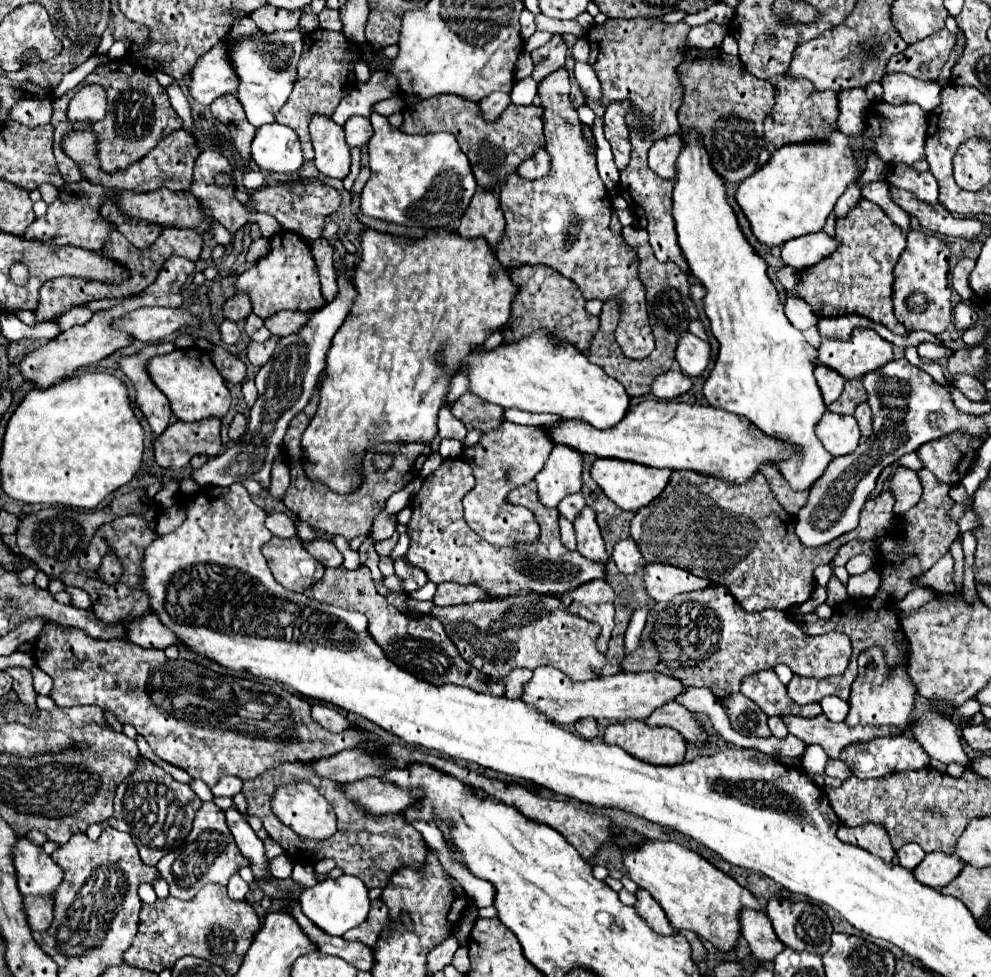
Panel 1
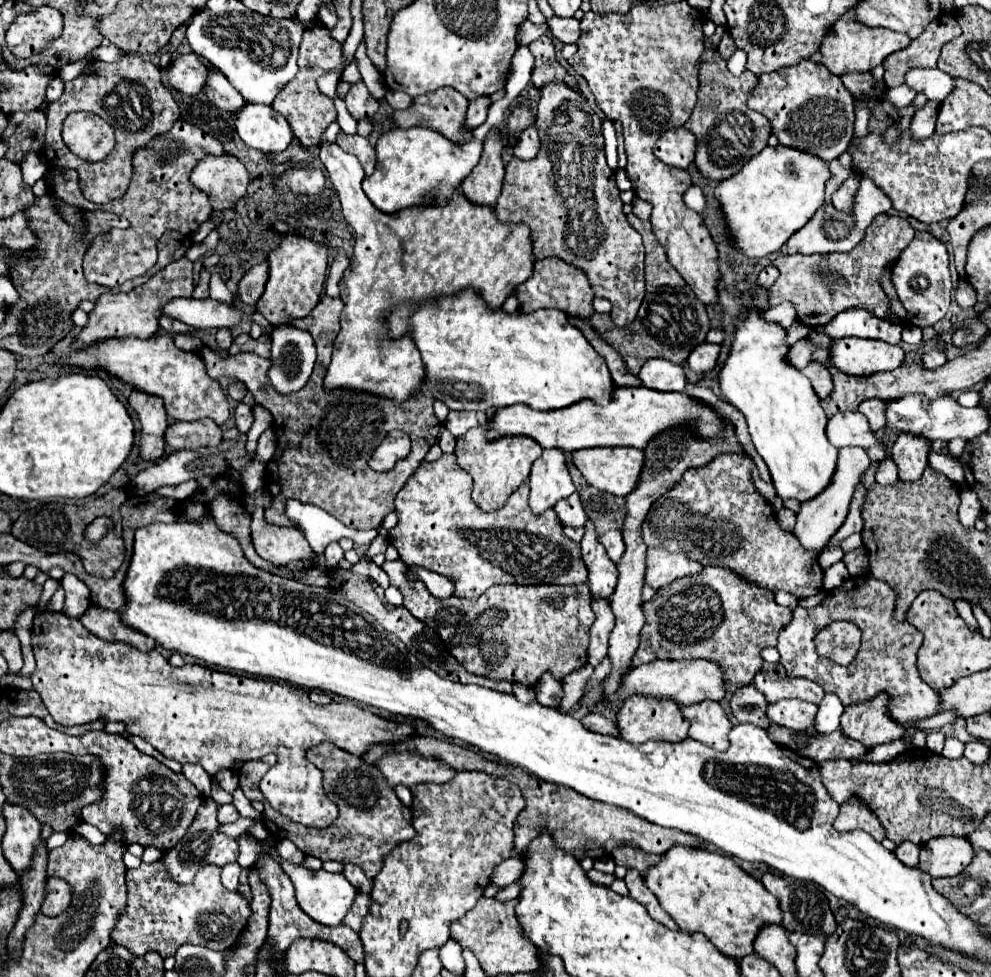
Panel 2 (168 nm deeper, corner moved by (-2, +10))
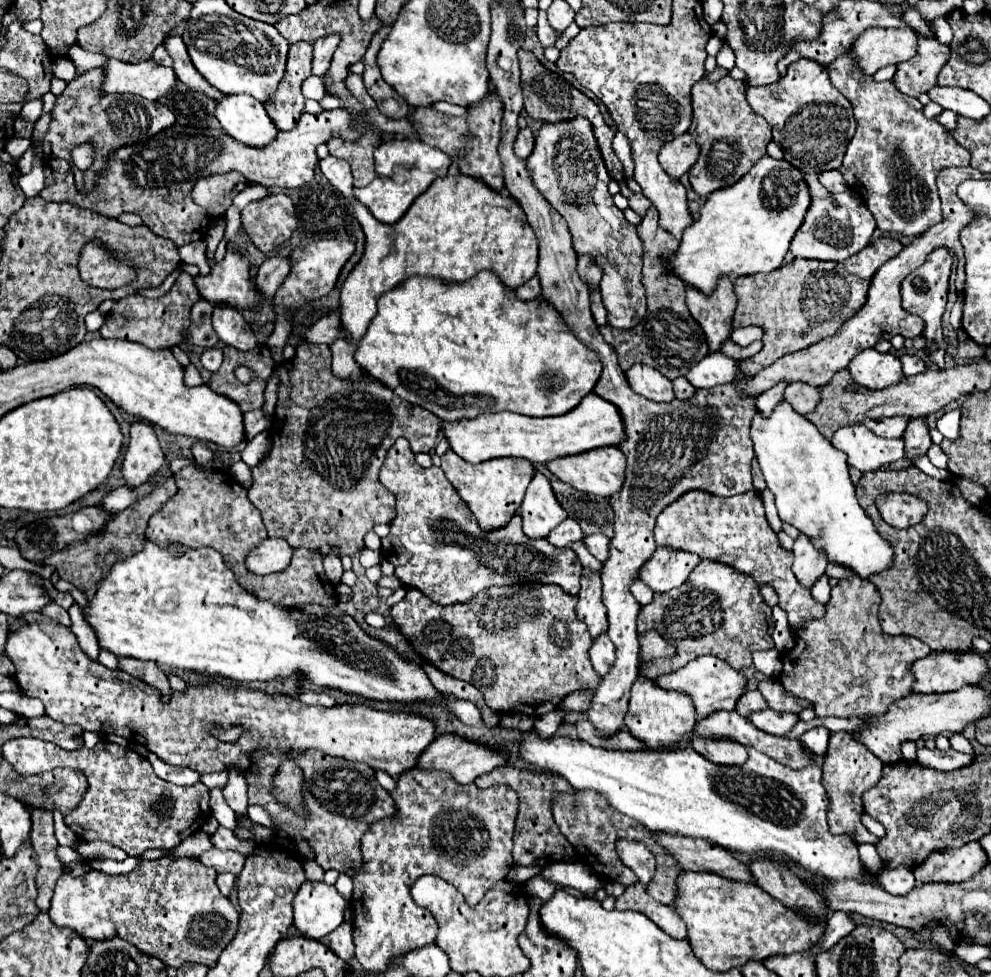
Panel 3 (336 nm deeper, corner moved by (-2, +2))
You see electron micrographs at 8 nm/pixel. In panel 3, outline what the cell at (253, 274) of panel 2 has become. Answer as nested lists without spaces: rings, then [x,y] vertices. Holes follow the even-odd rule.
[[[272,256],[258,268],[256,286],[260,288],[260,292],[266,300],[272,300],[272,296],[280,288],[280,282],[284,282],[284,278],[288,274],[290,274],[290,258]]]

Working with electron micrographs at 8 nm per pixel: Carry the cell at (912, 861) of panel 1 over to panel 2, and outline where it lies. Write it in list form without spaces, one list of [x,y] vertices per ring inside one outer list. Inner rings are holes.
[[[906,840],[906,842],[902,842],[902,844],[894,850],[894,854],[896,854],[906,866],[916,866],[916,864],[918,864],[920,846],[914,844],[914,842],[910,842],[910,840]]]

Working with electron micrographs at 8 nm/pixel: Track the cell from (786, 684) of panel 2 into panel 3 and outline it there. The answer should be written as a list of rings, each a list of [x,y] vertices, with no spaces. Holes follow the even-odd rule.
[[[774,678],[762,680],[762,682],[758,684],[758,690],[762,692],[762,696],[766,698],[766,702],[768,702],[768,706],[770,706],[772,710],[798,714],[802,708],[812,706],[812,704],[808,704],[808,700],[802,700],[802,698],[786,698],[780,682],[774,680]]]

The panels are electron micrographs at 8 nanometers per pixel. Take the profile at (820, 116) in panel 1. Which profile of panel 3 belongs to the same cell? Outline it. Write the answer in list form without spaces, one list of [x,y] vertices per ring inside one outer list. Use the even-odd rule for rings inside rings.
[[[800,58],[788,66],[786,76],[776,84],[750,86],[746,96],[756,114],[764,116],[772,126],[772,138],[782,148],[786,162],[804,174],[820,174],[840,168],[846,146],[856,130],[856,122],[852,116],[852,104],[832,86],[822,64]]]

